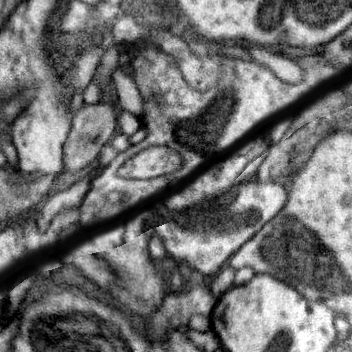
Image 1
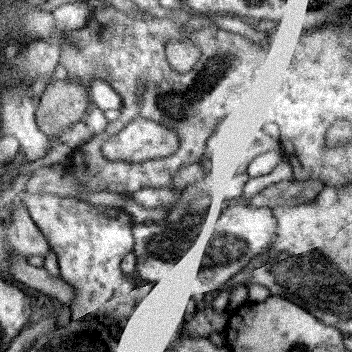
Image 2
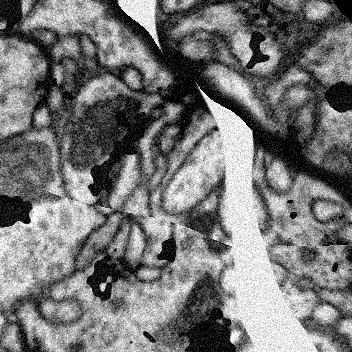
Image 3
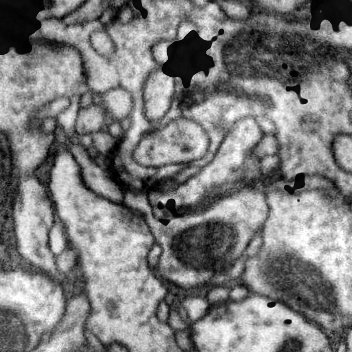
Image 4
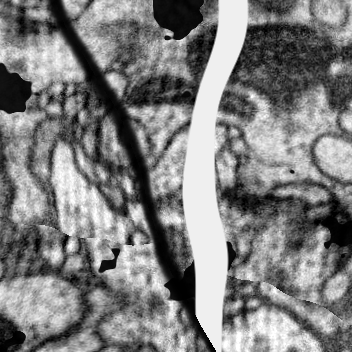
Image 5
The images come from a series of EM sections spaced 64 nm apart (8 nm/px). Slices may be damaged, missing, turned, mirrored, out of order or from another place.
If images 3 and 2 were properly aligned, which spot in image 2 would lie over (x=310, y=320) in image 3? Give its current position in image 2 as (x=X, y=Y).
(x=192, y=3)

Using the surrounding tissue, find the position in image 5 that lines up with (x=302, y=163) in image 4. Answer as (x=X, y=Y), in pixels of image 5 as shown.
(x=282, y=170)

